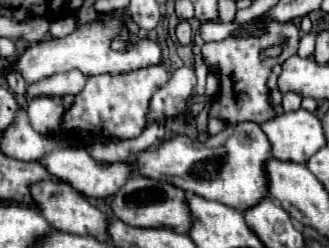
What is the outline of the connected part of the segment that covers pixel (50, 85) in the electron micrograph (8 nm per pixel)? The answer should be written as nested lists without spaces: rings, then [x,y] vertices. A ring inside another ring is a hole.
[[[70,69],[66,73],[56,73],[52,77],[28,85],[28,97],[76,95],[82,91],[84,85],[86,85],[86,75],[82,75],[78,69]]]

